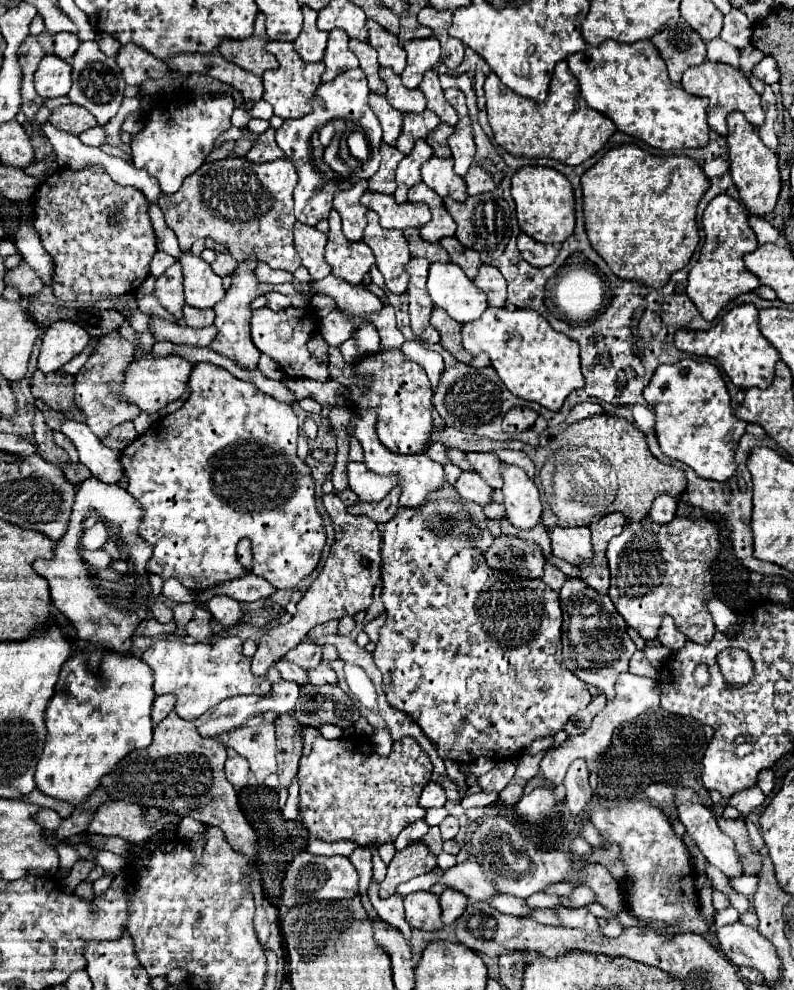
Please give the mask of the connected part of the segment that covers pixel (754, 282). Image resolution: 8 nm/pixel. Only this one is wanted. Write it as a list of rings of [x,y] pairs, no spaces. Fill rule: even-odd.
[[[718,195],[708,203],[702,217],[702,225],[706,231],[706,241],[698,265],[694,265],[688,273],[686,293],[696,305],[696,309],[702,313],[702,317],[706,321],[714,321],[724,309],[724,305],[728,305],[742,293],[754,291],[760,285],[758,277],[750,273],[744,265],[744,255],[754,251],[758,247],[758,241],[748,225],[748,215],[744,213],[742,205],[728,195]]]

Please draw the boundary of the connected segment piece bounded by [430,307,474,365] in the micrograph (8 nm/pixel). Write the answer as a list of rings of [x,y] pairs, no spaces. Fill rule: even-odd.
[[[438,307],[432,311],[430,323],[432,323],[432,327],[440,333],[440,337],[442,337],[440,343],[444,345],[444,349],[446,349],[452,357],[456,357],[458,361],[470,365],[470,361],[474,359],[474,355],[468,353],[468,351],[462,347],[462,339],[460,339],[460,329],[462,329],[462,325],[460,325],[458,321],[454,321],[444,309],[438,309]]]

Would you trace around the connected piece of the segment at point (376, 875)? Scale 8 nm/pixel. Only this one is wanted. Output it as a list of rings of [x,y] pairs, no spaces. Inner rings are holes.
[[[370,845],[372,849],[372,863],[373,863],[373,877],[372,881],[376,881],[379,884],[384,880],[387,872],[387,865],[382,861],[381,857],[378,854],[377,845]]]

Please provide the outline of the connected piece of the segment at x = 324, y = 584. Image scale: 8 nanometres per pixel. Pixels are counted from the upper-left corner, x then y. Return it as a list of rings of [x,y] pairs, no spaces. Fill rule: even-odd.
[[[328,493],[322,497],[322,503],[332,517],[334,529],[336,529],[336,541],[330,549],[330,557],[316,577],[316,581],[310,585],[310,589],[304,593],[304,597],[298,603],[298,613],[292,617],[290,623],[278,625],[274,629],[268,629],[258,645],[258,651],[252,659],[252,671],[256,675],[266,675],[268,667],[284,657],[290,649],[294,649],[298,643],[304,641],[306,633],[322,625],[330,619],[342,619],[344,615],[356,615],[358,611],[368,609],[372,603],[372,591],[376,583],[380,581],[380,547],[382,547],[382,533],[378,531],[378,525],[370,517],[354,517],[346,511],[346,505],[340,501],[338,495]]]

